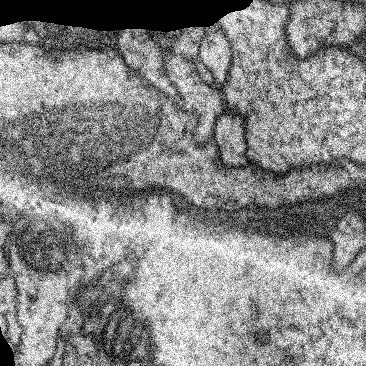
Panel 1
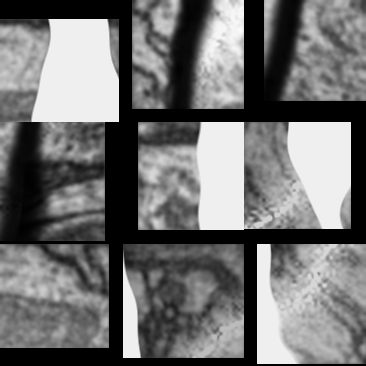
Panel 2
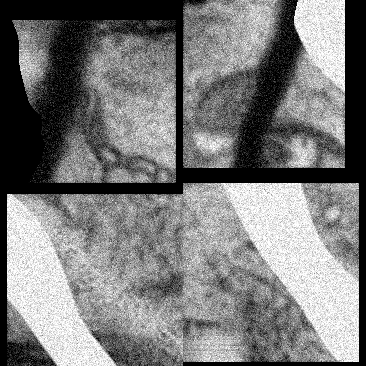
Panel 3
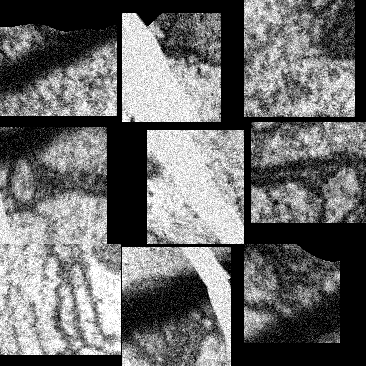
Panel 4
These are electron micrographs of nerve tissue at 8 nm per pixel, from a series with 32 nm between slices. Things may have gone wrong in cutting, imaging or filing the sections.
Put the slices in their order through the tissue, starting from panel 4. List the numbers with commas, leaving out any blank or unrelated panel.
4, 2, 3, 1

